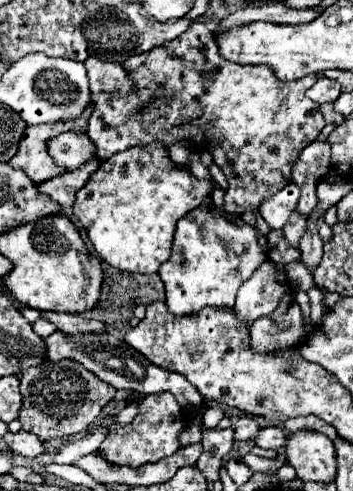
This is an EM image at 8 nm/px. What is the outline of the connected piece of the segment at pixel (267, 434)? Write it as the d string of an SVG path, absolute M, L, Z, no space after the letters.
M266 426L258 432L254 442L256 446L266 450L280 450L286 444L286 432L284 428L278 428L278 426Z

